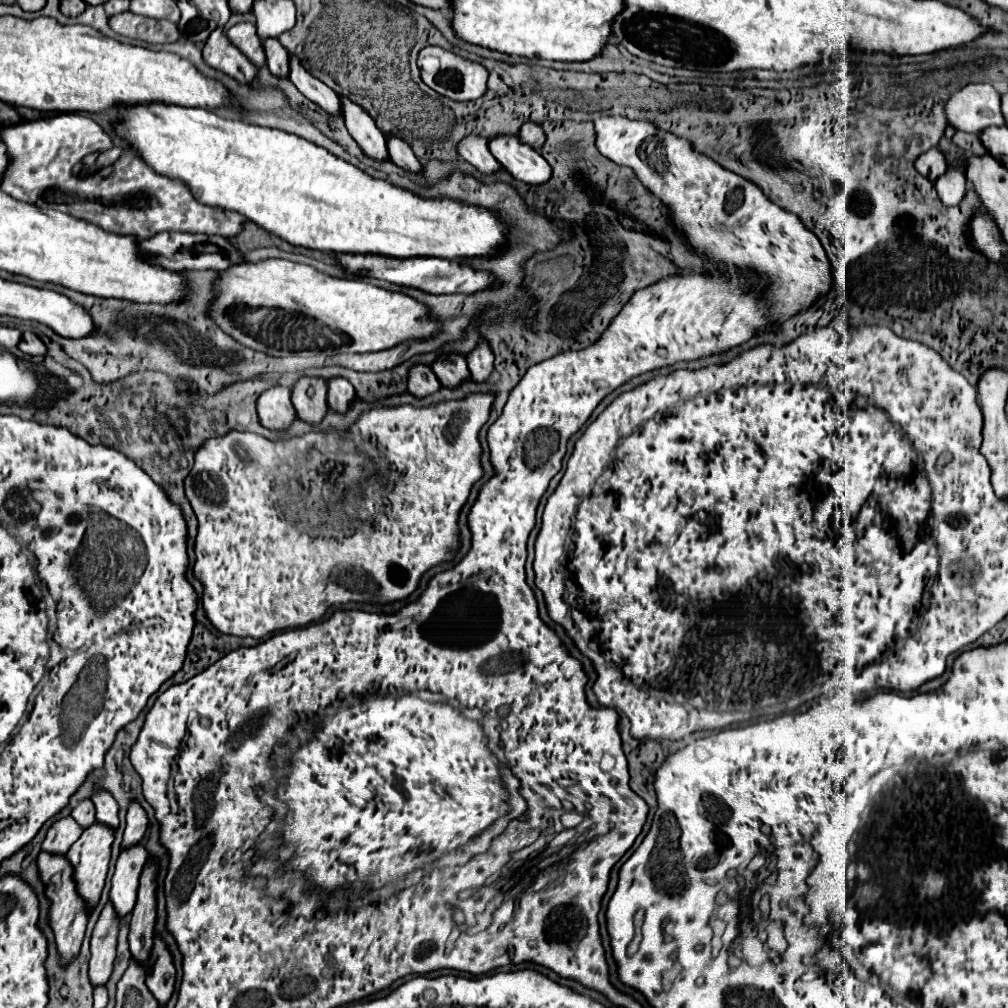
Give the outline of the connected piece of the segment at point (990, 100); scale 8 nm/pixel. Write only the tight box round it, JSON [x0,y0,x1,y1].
[944,84,1004,132]

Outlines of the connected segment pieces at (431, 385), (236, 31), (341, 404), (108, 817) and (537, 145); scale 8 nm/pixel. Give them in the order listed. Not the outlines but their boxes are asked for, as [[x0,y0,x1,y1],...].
[[408,364,440,398],[228,22,266,68],[328,378,356,414],[92,790,118,830],[518,122,546,150]]

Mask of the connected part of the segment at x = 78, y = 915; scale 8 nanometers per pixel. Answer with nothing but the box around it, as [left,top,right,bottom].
[36,852,88,966]

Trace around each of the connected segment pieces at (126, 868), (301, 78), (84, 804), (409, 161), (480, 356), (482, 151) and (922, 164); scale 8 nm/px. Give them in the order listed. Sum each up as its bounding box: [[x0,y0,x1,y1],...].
[[110,844,148,918],[290,54,340,114],[72,800,94,828],[388,136,422,172],[466,342,494,382],[458,136,500,174],[914,148,948,182]]

